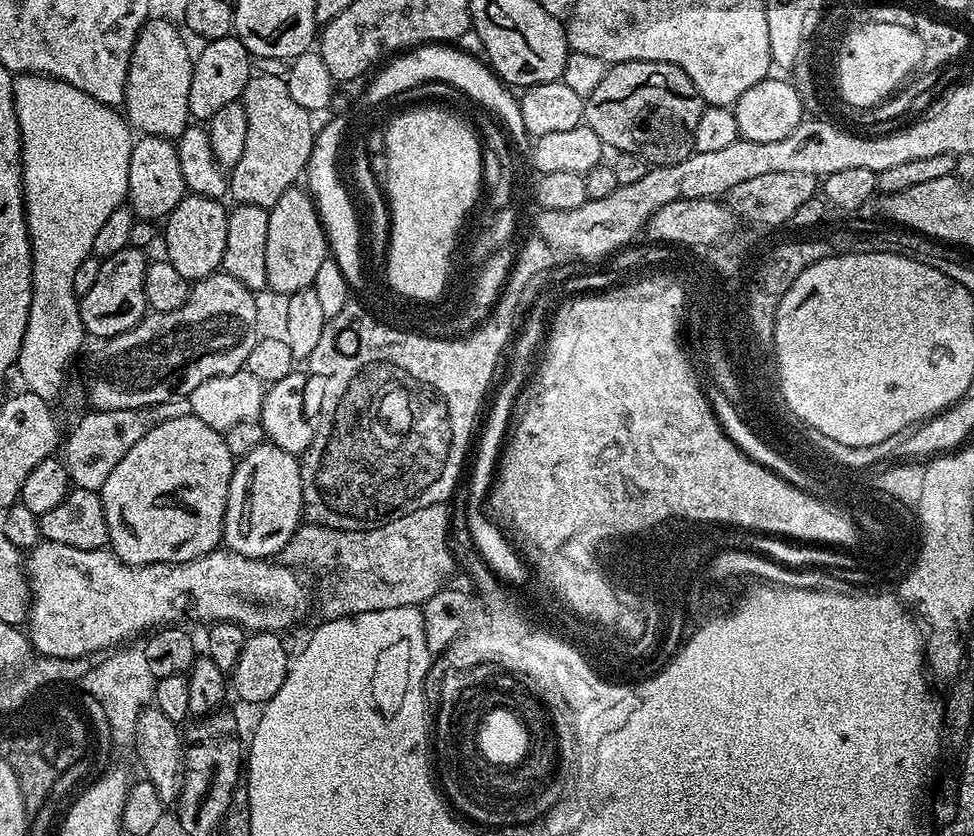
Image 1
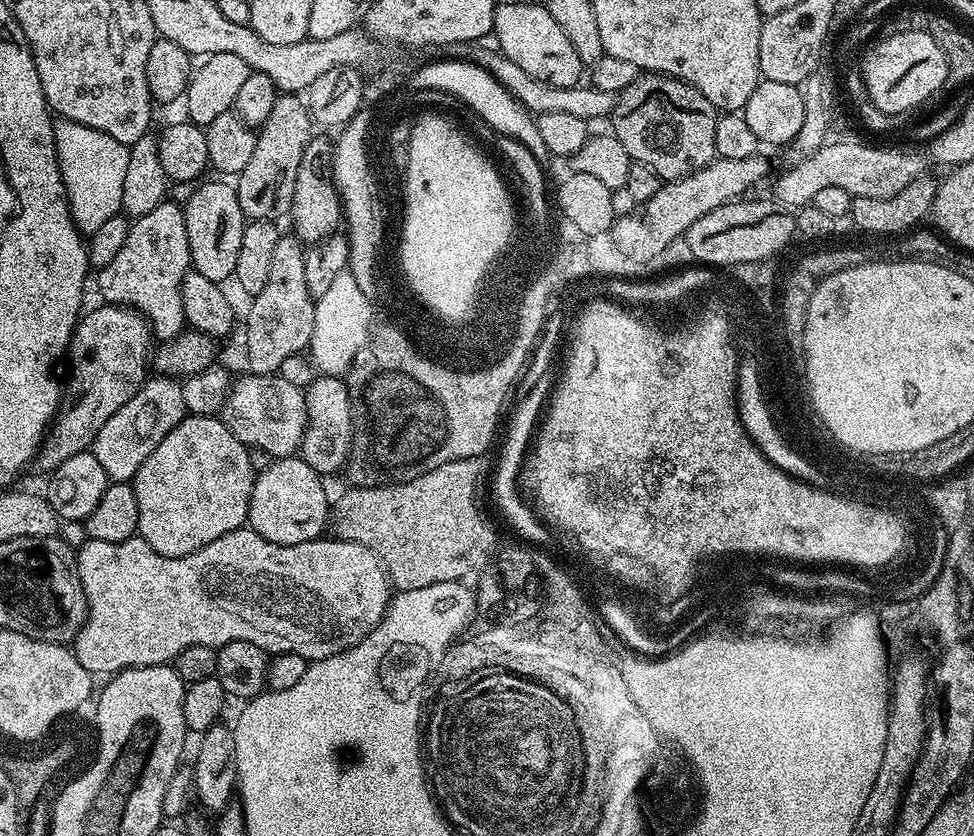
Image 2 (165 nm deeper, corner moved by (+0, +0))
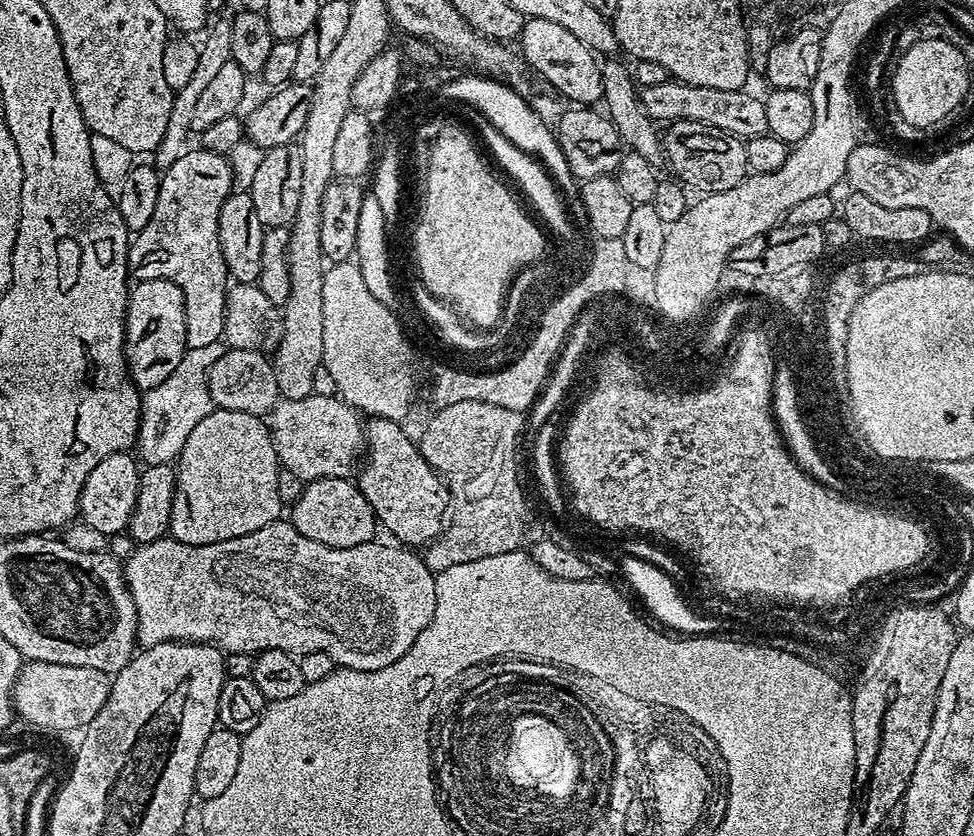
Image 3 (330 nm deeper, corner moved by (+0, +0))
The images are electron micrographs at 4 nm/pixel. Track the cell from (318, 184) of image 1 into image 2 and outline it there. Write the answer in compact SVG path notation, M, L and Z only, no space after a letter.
M361 109L357 111L354 118L339 131L332 154L332 181L340 194L344 230L348 237L348 270L354 274L358 286L368 286L368 268L372 268L376 242L385 241L386 238L382 193L374 188L368 168L364 168L362 140L369 125L368 120L368 114L362 113Z

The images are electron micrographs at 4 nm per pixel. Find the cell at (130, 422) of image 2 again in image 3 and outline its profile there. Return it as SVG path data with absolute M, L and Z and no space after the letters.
M223 343L189 348L166 382L158 382L158 386L143 393L134 448L140 451L139 459L144 459L145 465L172 464L179 457L182 446L186 446L190 430L194 430L194 426L198 426L198 422L214 410L208 390L208 371L214 362L218 362L218 358L222 358L224 351Z

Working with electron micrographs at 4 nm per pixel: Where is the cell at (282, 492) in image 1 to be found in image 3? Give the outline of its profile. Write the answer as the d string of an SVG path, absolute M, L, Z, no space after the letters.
M343 476L309 480L300 497L291 504L290 523L306 538L314 538L328 548L349 548L369 543L378 532L378 521L370 502L361 494L355 483Z

